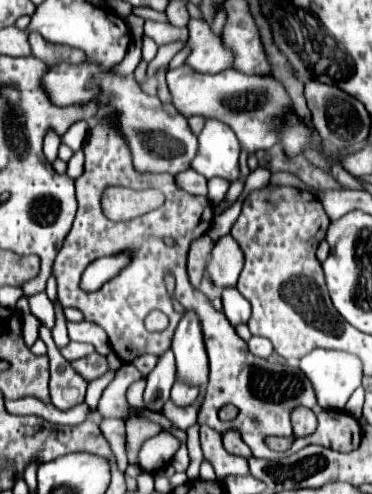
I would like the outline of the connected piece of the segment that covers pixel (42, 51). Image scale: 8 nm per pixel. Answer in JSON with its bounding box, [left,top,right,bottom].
[28,31,84,65]

